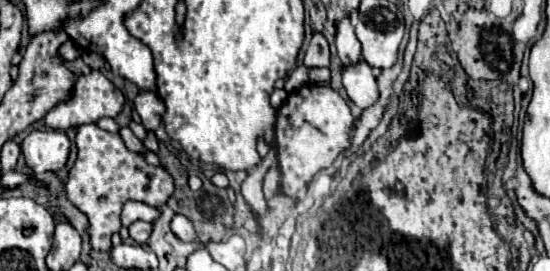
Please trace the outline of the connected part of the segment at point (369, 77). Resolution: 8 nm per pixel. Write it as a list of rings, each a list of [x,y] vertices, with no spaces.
[[[365,60],[343,68],[343,86],[347,90],[349,100],[361,110],[373,106],[379,98],[373,68]]]

